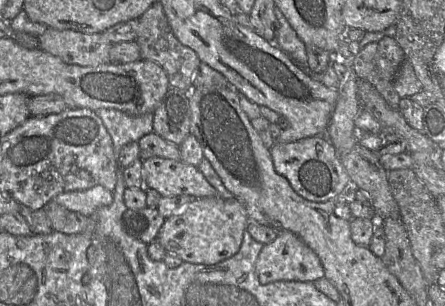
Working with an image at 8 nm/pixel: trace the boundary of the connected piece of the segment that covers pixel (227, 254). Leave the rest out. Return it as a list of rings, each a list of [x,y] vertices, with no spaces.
[[[219,196],[199,198],[193,200],[179,213],[165,218],[156,240],[167,253],[178,256],[184,262],[214,265],[232,257],[239,251],[248,223],[246,208],[238,199],[222,199]]]

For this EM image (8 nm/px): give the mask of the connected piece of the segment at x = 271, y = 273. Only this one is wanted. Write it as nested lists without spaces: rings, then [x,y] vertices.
[[[290,231],[279,232],[278,237],[273,242],[263,246],[256,260],[255,271],[262,285],[276,281],[313,283],[325,275],[323,265],[317,254]]]

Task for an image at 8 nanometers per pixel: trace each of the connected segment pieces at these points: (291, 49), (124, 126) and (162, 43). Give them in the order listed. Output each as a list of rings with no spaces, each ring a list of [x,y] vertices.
[[[275,6],[274,11],[279,23],[275,44],[304,72],[308,72],[306,70],[306,44],[298,37],[296,31],[280,9]]]
[[[101,108],[95,112],[112,138],[113,150],[118,163],[119,152],[124,145],[138,142],[141,137],[153,132],[153,113],[130,116],[112,108]]]
[[[159,1],[155,2],[139,17],[139,27],[135,41],[140,49],[140,59],[159,64],[167,74],[171,87],[183,91],[192,90],[192,79],[201,61],[194,50],[181,44],[175,37]]]

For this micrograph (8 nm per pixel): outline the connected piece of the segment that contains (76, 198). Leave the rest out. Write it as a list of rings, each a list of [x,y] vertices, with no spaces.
[[[96,185],[86,190],[58,194],[52,201],[68,210],[91,216],[99,208],[112,203],[113,193],[101,185]]]

